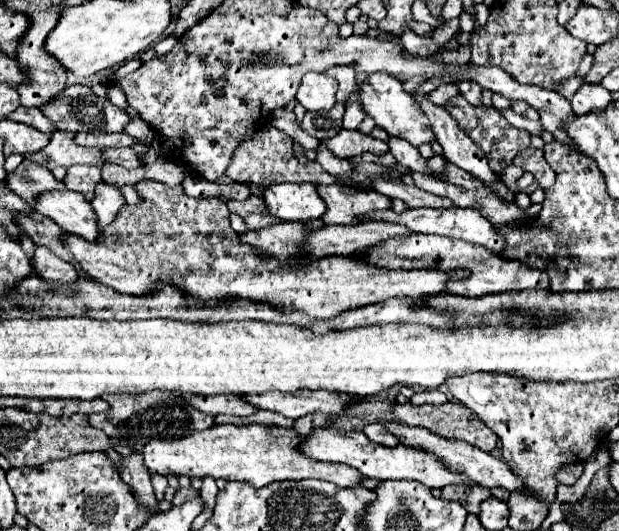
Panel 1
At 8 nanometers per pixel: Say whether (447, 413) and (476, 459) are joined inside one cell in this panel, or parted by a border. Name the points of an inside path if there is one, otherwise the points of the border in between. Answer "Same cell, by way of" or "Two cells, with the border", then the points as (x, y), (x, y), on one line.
Two cells, with the border (395, 420), (408, 424), (408, 426), (427, 428), (430, 432), (442, 436), (442, 438), (465, 442), (484, 452), (491, 453)

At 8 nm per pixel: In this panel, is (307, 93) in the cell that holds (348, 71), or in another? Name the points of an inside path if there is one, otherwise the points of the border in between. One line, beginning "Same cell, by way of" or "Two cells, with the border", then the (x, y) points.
Two cells, with the border (326, 73), (328, 76), (334, 78), (334, 80), (338, 83), (339, 88), (336, 92), (337, 101)

